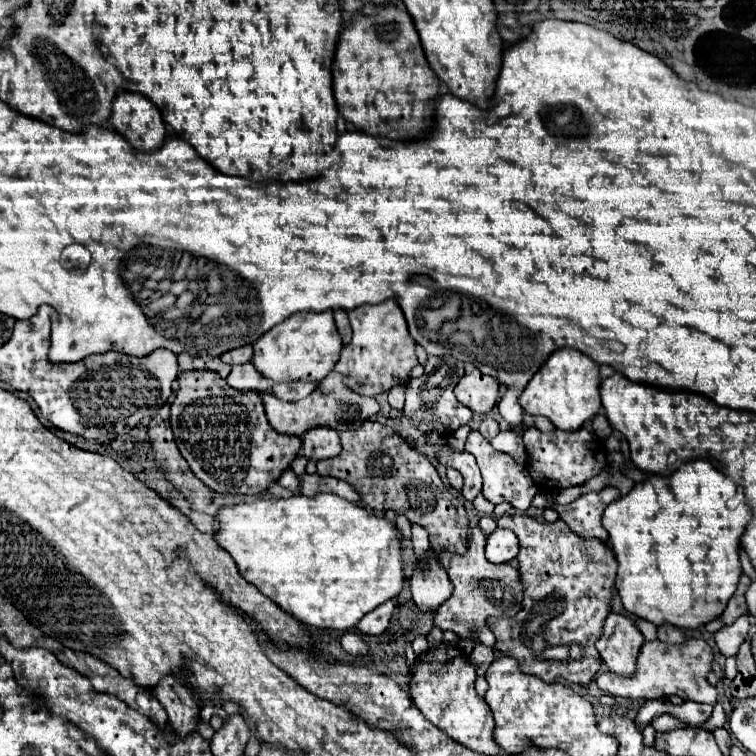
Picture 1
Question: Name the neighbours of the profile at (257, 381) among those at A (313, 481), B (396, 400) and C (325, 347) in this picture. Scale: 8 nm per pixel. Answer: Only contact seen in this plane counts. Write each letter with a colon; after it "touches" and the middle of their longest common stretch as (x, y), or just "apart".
A: apart
B: apart
C: touches (261, 373)

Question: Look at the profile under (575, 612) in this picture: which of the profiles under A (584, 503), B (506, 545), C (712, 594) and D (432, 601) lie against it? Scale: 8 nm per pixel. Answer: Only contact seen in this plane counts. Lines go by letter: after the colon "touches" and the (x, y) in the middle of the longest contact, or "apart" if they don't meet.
A: touches (577, 534)
B: touches (515, 536)
C: touches (616, 563)
D: apart

